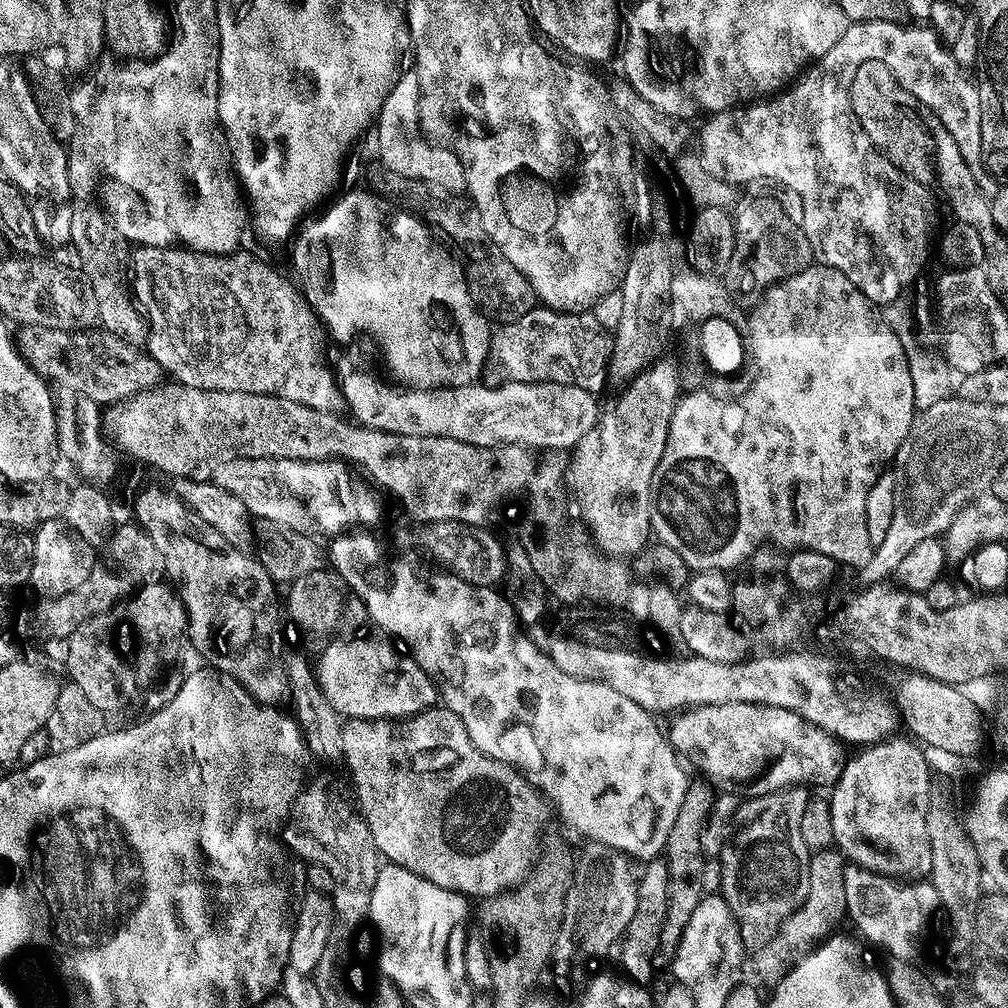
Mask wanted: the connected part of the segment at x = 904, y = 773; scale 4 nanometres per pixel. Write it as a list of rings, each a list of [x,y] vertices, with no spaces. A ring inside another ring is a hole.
[[[887,738],[865,747],[858,756],[852,760],[849,759],[844,765],[844,770],[840,777],[836,779],[835,784],[831,785],[830,792],[830,814],[832,815],[832,838],[835,847],[851,863],[857,864],[859,868],[865,868],[871,872],[877,872],[879,876],[886,876],[899,882],[920,882],[929,875],[931,870],[931,846],[929,835],[926,832],[926,814],[927,814],[927,795],[930,789],[930,780],[932,772],[928,768],[928,760],[924,757],[925,749],[919,743],[908,740],[896,740],[897,738]]]

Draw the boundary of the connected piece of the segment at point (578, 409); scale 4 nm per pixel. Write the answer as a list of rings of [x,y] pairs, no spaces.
[[[473,382],[457,388],[431,388],[413,390],[412,396],[392,396],[388,392],[388,409],[392,411],[390,430],[394,434],[411,436],[433,436],[434,438],[454,438],[483,448],[493,448],[499,444],[522,444],[532,450],[570,450],[593,428],[598,419],[597,397],[573,384],[497,384]]]

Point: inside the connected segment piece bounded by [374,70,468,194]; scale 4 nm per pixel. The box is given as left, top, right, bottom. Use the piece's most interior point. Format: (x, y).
(403, 148)

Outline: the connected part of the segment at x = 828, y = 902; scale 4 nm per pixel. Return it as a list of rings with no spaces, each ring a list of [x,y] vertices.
[[[816,850],[811,853],[810,894],[797,912],[793,912],[780,925],[771,937],[772,945],[756,960],[756,972],[767,986],[779,984],[782,977],[809,952],[815,951],[825,940],[837,931],[840,923],[845,923],[848,910],[846,904],[846,886],[844,869],[846,860],[836,850]]]

